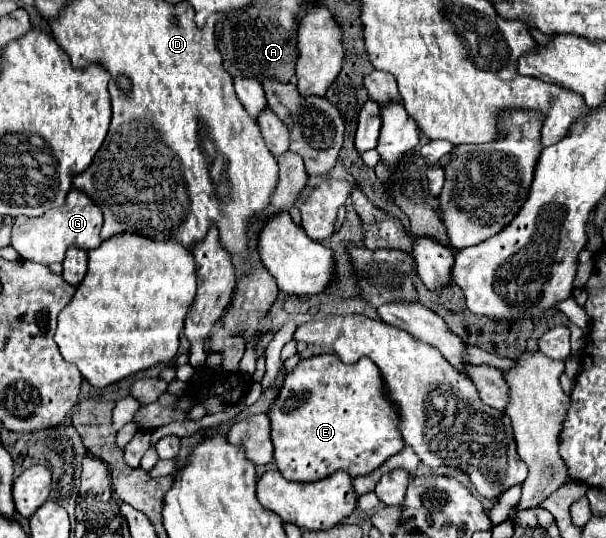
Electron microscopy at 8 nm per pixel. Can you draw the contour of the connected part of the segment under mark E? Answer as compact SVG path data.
M318 354L300 360L296 368L286 374L284 386L270 408L272 444L278 472L284 474L286 480L296 482L316 482L336 470L346 470L352 478L356 478L370 474L390 456L400 452L404 448L404 440L396 428L398 418L382 392L380 370L370 358L360 358L356 364L344 364L336 354Z

